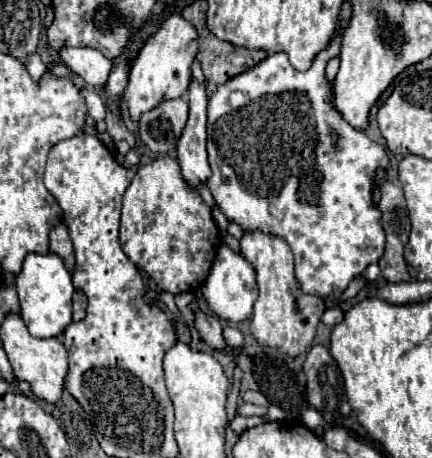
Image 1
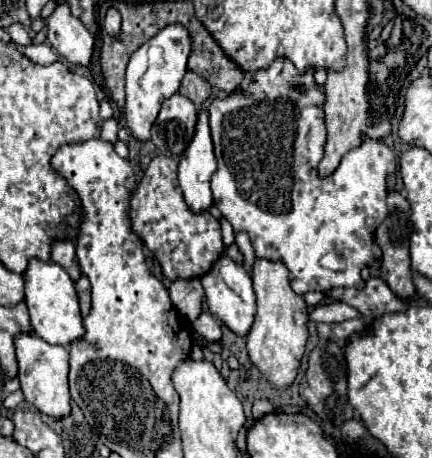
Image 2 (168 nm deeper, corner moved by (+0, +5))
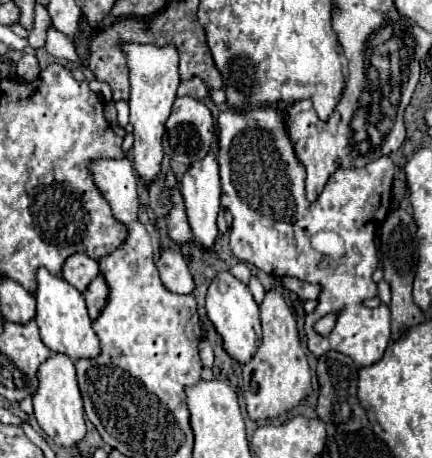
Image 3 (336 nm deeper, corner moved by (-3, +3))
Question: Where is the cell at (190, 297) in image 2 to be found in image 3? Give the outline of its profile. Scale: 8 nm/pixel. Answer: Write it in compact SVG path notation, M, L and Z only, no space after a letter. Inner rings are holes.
M164 250L162 258L158 260L158 270L164 286L174 294L192 294L196 284L188 270L186 260L176 250Z

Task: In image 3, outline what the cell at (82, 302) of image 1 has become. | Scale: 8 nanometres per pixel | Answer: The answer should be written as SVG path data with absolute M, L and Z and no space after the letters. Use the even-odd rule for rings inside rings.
M96 276L96 278L90 282L90 286L86 288L86 292L84 292L86 306L88 306L88 314L90 314L92 320L96 320L96 316L98 316L100 310L104 308L106 296L108 296L108 288L104 286L104 278Z

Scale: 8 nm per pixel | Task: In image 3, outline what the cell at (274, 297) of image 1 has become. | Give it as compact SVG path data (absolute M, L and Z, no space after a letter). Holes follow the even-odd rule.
M266 290L266 296L260 304L262 320L262 344L258 352L244 364L244 398L246 410L252 420L266 420L288 412L298 402L302 402L312 390L310 384L310 366L306 352L302 348L298 326L292 308L286 304L284 296L278 290Z

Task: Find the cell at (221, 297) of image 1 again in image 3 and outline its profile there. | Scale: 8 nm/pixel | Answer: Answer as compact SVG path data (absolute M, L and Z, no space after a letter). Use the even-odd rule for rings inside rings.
M228 270L218 272L206 294L206 312L208 312L208 318L212 320L212 324L216 326L218 334L222 336L226 352L232 358L236 358L240 364L248 362L248 358L252 358L252 354L258 350L260 338L262 338L258 304L254 302L248 286L244 282L240 282L238 278L234 278Z

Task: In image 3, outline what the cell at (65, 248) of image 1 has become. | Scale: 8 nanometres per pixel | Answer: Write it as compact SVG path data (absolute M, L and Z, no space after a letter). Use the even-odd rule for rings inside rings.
M76 252L72 254L64 266L62 266L62 278L70 282L76 290L84 292L86 286L98 276L98 262L92 260L90 256Z

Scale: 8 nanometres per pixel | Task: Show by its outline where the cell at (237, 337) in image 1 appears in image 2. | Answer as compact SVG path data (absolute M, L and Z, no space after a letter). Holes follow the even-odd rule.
M201 312L197 316L197 320L193 322L193 328L195 328L195 332L199 336L203 336L209 342L221 338L221 326L219 326L219 322L209 312Z

